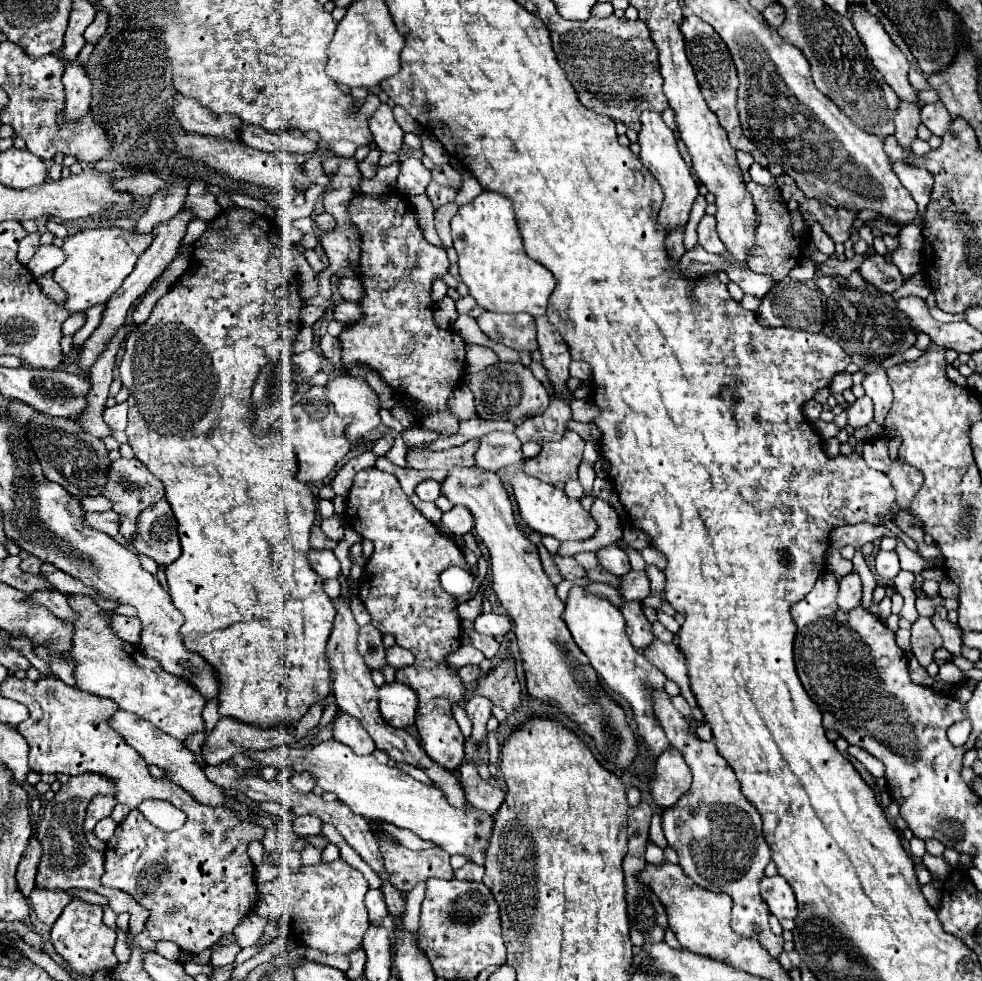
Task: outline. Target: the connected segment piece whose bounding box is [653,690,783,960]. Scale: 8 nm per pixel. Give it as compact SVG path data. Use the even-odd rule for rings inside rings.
M653 692L653 716L663 728L671 746L683 752L685 762L693 770L689 794L685 794L677 806L663 810L663 832L669 846L679 856L679 866L699 888L731 896L733 932L755 938L769 952L769 956L777 960L783 952L783 938L771 932L767 904L761 900L757 888L763 878L763 870L771 860L769 846L761 834L761 816L757 808L743 796L735 772L723 760L717 746L697 738L665 692ZM755 928L759 928L759 932L755 932Z

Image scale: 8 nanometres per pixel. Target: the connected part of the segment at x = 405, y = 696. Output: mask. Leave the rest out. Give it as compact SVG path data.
M393 682L379 688L379 708L387 724L393 728L409 728L415 724L419 700L409 686Z

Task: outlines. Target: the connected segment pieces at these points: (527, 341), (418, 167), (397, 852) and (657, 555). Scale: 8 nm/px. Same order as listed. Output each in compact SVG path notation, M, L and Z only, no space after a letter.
M483 312L479 328L495 342L501 342L513 350L537 350L537 328L529 314L493 314Z
M405 158L401 162L401 172L397 176L397 190L403 196L423 194L431 182L431 172L417 158Z
M379 840L379 846L385 858L385 870L389 872L389 880L401 892L411 892L419 882L429 878L455 878L449 864L449 854L443 848L413 852L397 842L385 840Z
M653 546L643 548L641 550L641 556L643 556L643 560L647 564L655 564L659 570L665 570L665 566L667 566L667 558L661 552L657 552L657 548L653 548Z

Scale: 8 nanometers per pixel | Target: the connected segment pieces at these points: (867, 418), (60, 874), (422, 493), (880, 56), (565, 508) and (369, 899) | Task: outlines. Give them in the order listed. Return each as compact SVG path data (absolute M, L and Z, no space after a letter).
M869 396L857 398L847 410L847 426L861 428L873 420L873 402Z
M81 774L81 776L71 776L67 784L61 786L61 790L55 794L53 800L47 802L43 818L37 828L37 840L41 842L41 862L37 866L37 876L35 876L35 886L45 888L45 890L71 890L71 888L83 888L83 890L93 890L97 894L103 894L109 898L109 906L119 914L119 912L129 912L130 933L137 936L137 932L145 926L145 920L149 912L145 912L129 894L117 892L117 890L107 890L101 888L101 872L103 872L103 852L93 850L85 838L83 829L84 818L87 806L93 796L103 794L103 792L113 792L113 782L105 780L103 776L97 774Z
M423 480L421 484L417 484L415 494L423 502L435 502L439 498L439 494L441 494L441 486L435 480Z
M853 4L851 20L853 20L853 26L857 28L861 40L865 40L865 48L867 48L875 68L885 76L889 86L897 92L897 96L901 100L915 102L917 90L909 84L909 78L907 78L909 62L903 56L903 52L893 44L893 40L887 36L887 32L879 24L879 20L859 4Z
M517 472L511 486L513 486L513 494L517 498L519 510L521 510L521 518L527 522L529 528L533 528L541 536L547 534L547 536L557 538L559 542L587 540L587 538L595 536L597 524L591 518L591 514L587 510L583 510L579 500L569 498L563 490L557 490L555 486L545 484L541 480L533 480L531 476L525 476L525 472Z
M369 890L365 894L365 904L367 904L367 910L369 910L369 918L375 924L381 924L381 920L387 916L387 908L385 908L381 890Z

